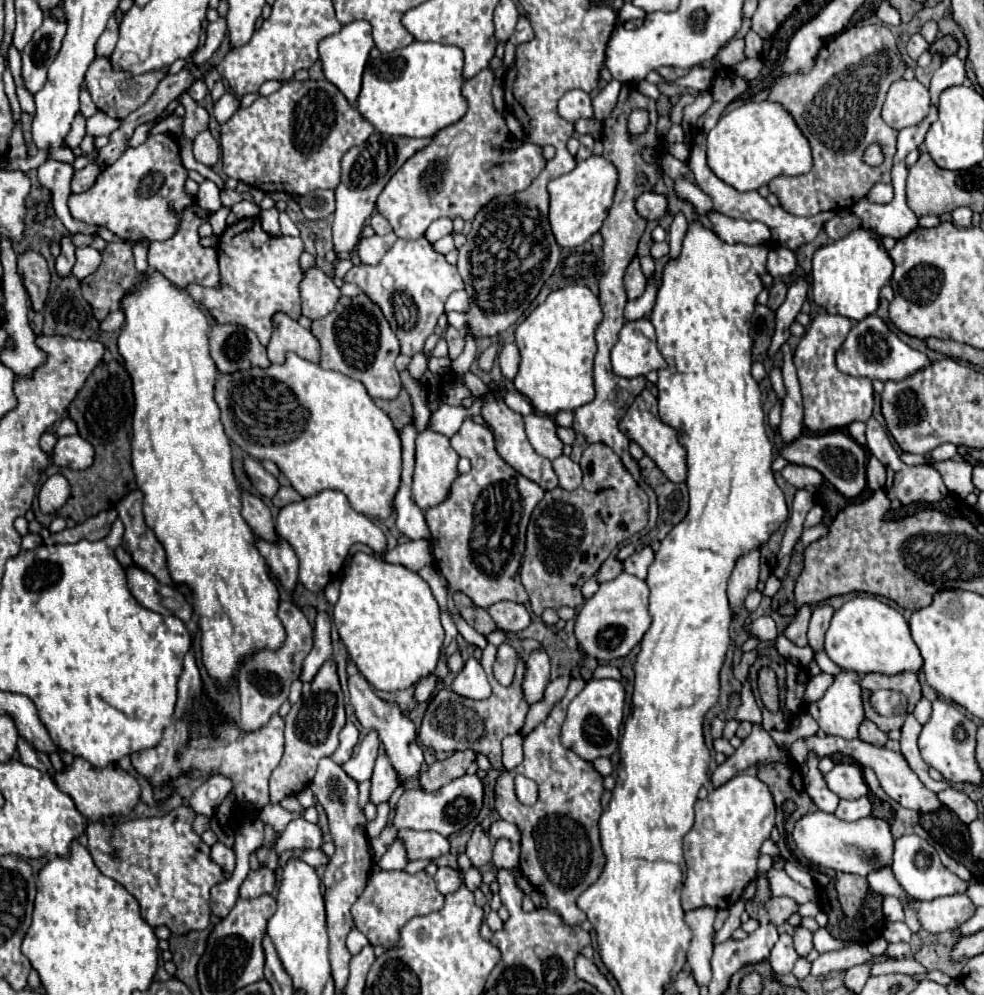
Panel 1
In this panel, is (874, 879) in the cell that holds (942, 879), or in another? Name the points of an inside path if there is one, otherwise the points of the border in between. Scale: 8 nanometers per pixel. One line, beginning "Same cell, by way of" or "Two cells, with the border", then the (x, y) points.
Two cells, with the border (891, 867), (893, 870), (893, 875), (897, 878), (897, 881), (899, 881), (901, 887), (903, 887), (903, 889), (905, 890), (907, 898)

